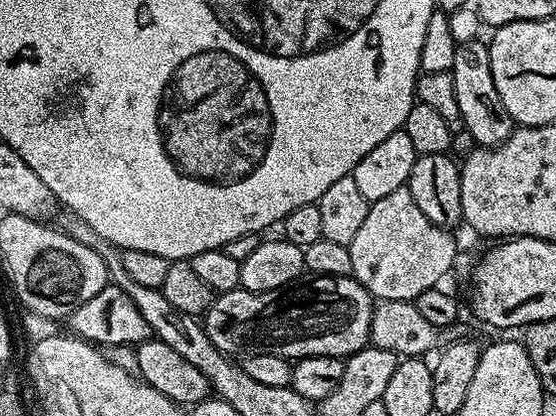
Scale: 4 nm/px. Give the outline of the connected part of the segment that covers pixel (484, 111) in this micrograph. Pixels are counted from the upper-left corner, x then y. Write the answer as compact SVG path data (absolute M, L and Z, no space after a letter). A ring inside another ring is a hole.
M463 40L456 51L456 59L450 68L452 79L456 83L456 104L462 116L461 128L472 133L478 147L489 147L504 143L516 126L512 115L504 108L500 99L500 91L496 91L496 79L492 79L492 59L490 47L485 40Z

